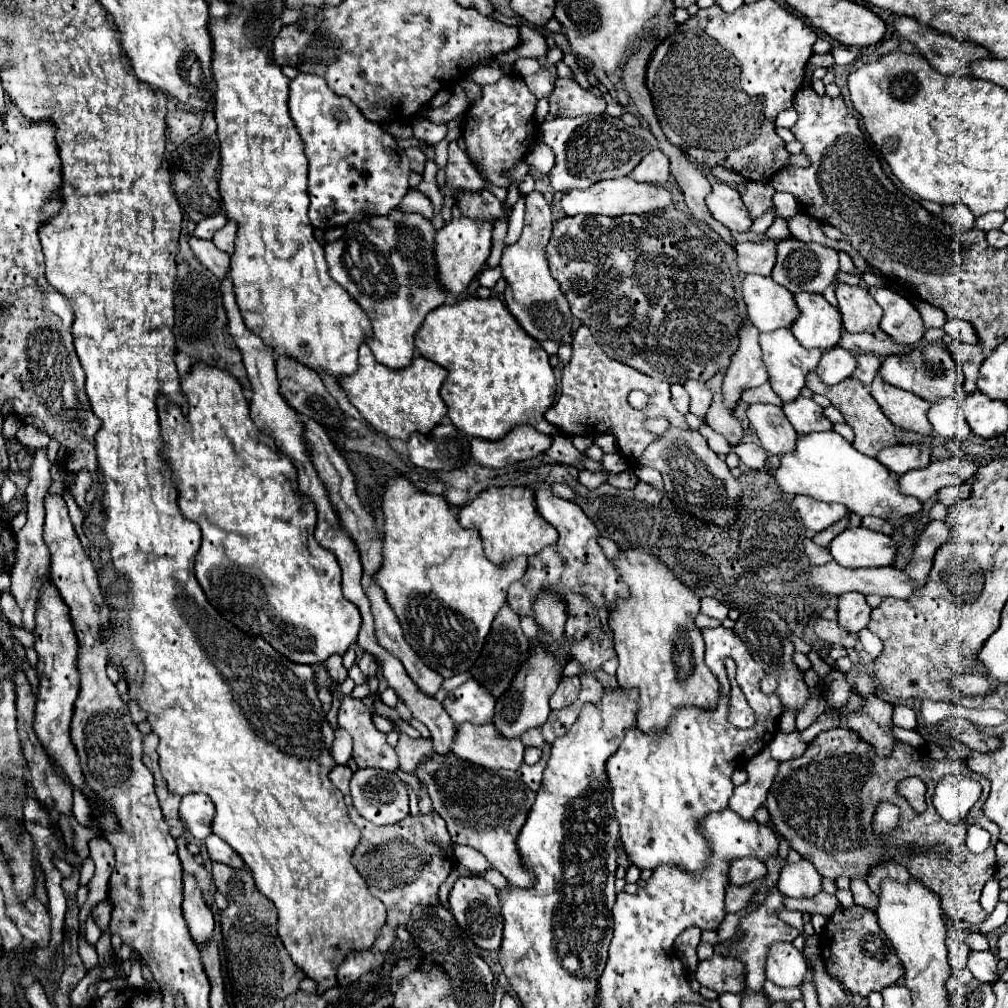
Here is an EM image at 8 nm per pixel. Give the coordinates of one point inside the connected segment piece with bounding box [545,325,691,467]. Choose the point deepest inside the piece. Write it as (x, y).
(594, 388)

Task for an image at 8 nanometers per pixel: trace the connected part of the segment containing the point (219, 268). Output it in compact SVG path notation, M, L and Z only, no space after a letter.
M193 235L189 237L189 247L193 249L195 257L217 277L223 279L225 273L229 271L229 255L219 251L211 241L203 241L203 239L195 239Z

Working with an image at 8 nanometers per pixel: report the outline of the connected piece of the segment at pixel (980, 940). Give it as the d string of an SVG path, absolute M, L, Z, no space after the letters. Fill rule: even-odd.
M969 933L965 935L965 941L971 949L977 949L977 951L985 951L989 949L989 943L987 943L987 937L983 933Z

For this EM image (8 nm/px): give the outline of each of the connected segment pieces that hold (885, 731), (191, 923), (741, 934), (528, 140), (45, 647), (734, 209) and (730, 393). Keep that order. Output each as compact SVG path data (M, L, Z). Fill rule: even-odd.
M865 697L863 711L851 715L847 719L847 725L863 737L865 743L875 747L877 755L891 757L891 751L895 749L895 735L893 735L893 721L891 721L893 705L877 699L877 697Z
M183 877L183 917L187 921L189 933L197 945L205 945L213 939L213 915L197 883L191 877Z
M773 887L765 895L765 899L763 899L761 905L757 905L751 913L747 913L747 915L741 917L737 935L733 935L727 941L719 941L721 947L735 951L733 957L739 963L743 963L743 969L745 969L745 989L743 989L743 993L759 993L759 991L763 991L763 985L767 981L765 963L767 963L767 951L771 949L771 943L777 943L777 941L791 943L795 937L799 937L799 931L795 927L791 927L783 919L779 919L779 913L785 911L785 905L783 905L785 899L787 897L777 887Z
M503 75L493 85L481 87L483 95L465 113L463 139L467 143L467 153L473 163L477 163L493 185L507 187L509 179L503 175L513 163L523 159L531 143L535 141L535 103L537 97L527 89L521 75Z
M45 581L39 593L37 613L35 613L35 651L39 655L37 663L37 675L39 675L39 693L37 693L37 709L35 709L35 723L33 729L41 741L41 745L47 749L47 753L57 761L57 765L67 773L67 779L79 787L85 797L93 797L91 791L85 791L87 785L79 767L79 757L75 755L75 745L69 737L69 725L71 725L71 711L75 707L75 699L79 697L79 669L75 667L77 659L77 639L75 631L71 627L69 611L63 599L59 599L59 591L55 591L55 585L51 581Z
M713 183L711 193L705 197L711 215L731 231L749 231L753 223L741 201L741 195L727 183Z
M743 325L739 331L739 347L731 357L727 375L723 379L723 397L727 407L735 409L745 389L759 387L767 381L769 375L761 359L759 329L755 325Z

